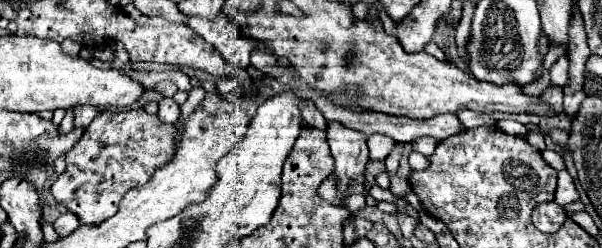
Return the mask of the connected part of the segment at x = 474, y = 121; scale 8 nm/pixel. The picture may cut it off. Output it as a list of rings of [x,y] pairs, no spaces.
[[[462,110],[456,113],[460,122],[466,129],[473,129],[479,126],[494,126],[497,120],[490,114],[476,113],[470,110]]]

